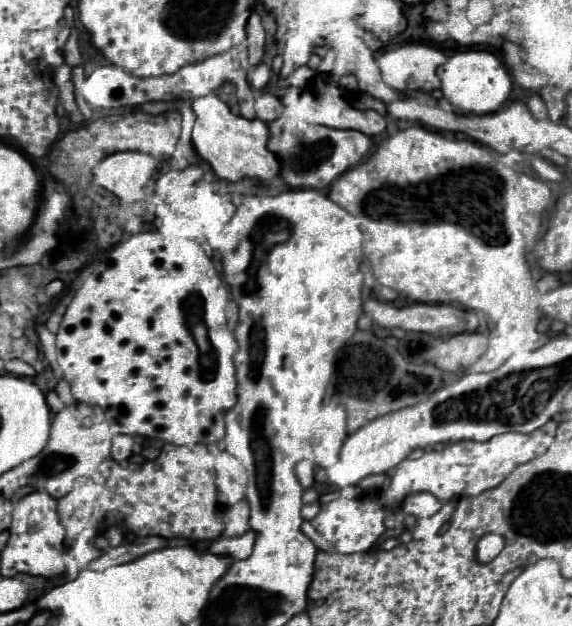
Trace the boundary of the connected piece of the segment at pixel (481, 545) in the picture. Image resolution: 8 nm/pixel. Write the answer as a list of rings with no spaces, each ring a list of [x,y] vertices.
[[[487,533],[477,541],[477,561],[487,563],[485,559],[495,559],[505,545],[505,539],[495,533]]]

